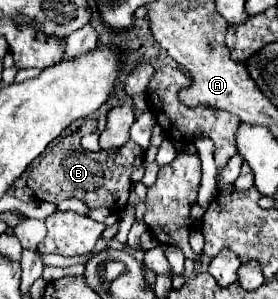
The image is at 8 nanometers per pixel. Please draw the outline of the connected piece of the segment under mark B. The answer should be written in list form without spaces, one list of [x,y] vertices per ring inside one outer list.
[[[83,120],[71,124],[61,136],[57,136],[45,150],[41,162],[29,172],[27,186],[33,190],[35,198],[45,202],[61,202],[67,198],[79,198],[89,208],[107,208],[119,212],[125,208],[131,192],[131,172],[137,170],[145,160],[145,150],[131,140],[117,152],[87,152],[81,146],[81,138],[91,128]]]

